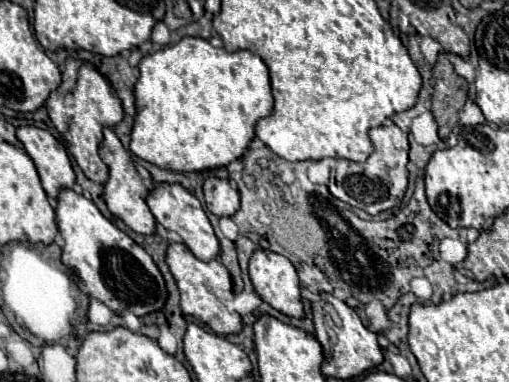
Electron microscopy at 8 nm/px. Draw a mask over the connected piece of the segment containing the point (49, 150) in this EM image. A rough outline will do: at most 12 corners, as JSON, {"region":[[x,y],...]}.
{"region":[[18,128],[52,206],[76,174],[64,144],[48,130]]}

